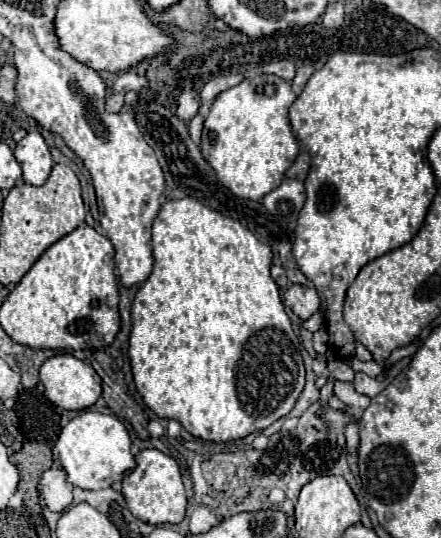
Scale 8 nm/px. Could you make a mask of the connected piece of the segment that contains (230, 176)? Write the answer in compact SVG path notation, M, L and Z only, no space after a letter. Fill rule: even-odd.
M264 75L264 81L244 79L222 91L204 121L200 151L214 169L218 181L240 199L258 201L282 183L286 169L298 155L298 141L292 135L288 109L296 95L290 85L276 77Z

